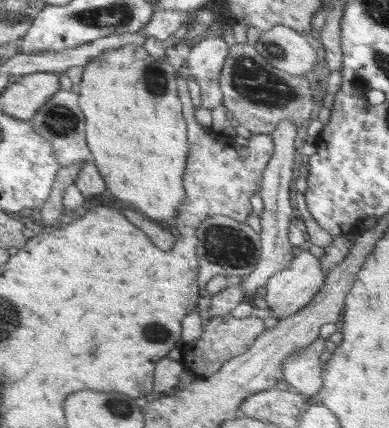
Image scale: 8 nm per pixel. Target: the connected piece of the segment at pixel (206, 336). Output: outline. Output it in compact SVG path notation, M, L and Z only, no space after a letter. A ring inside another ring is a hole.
M258 312L244 319L235 318L230 313L212 317L210 322L203 327L202 335L198 340L184 343L180 347L184 367L196 377L212 376L231 358L247 352L254 340L267 329L267 322L268 320Z

